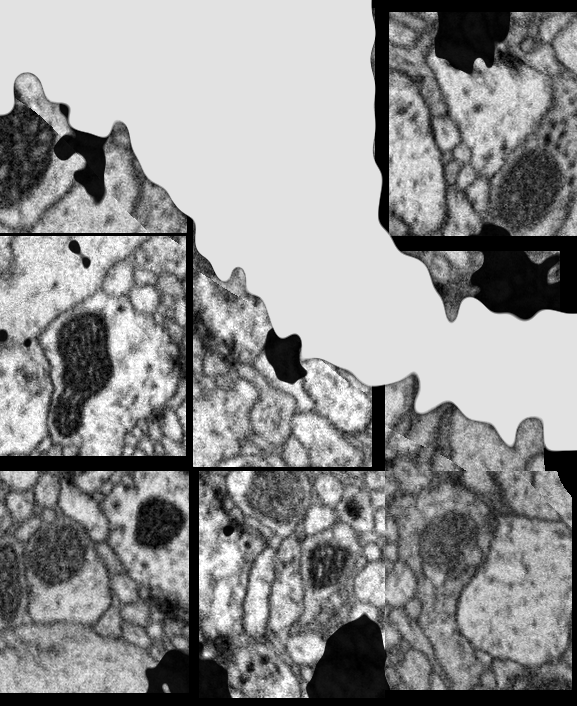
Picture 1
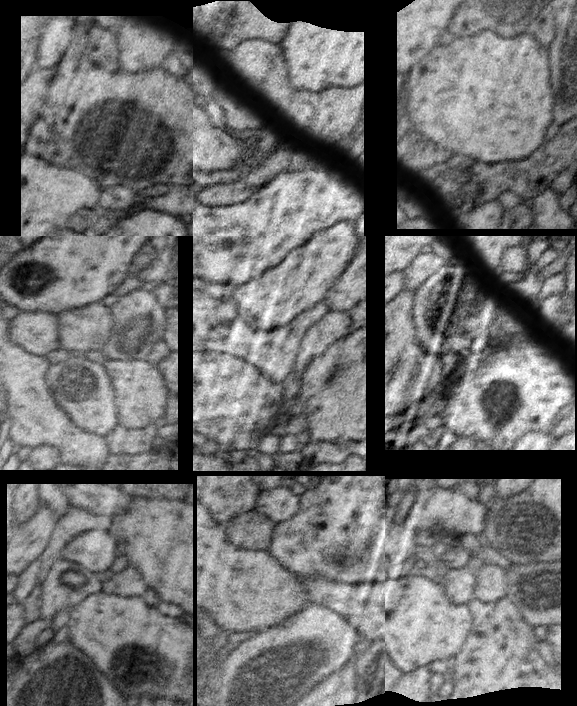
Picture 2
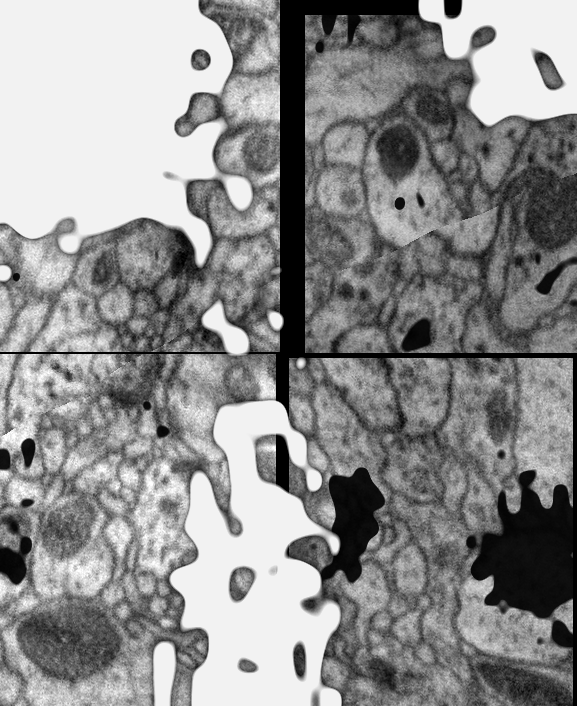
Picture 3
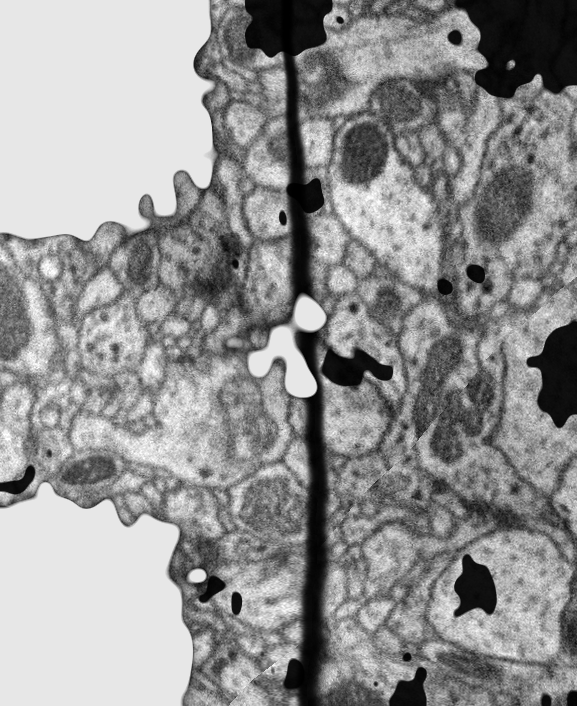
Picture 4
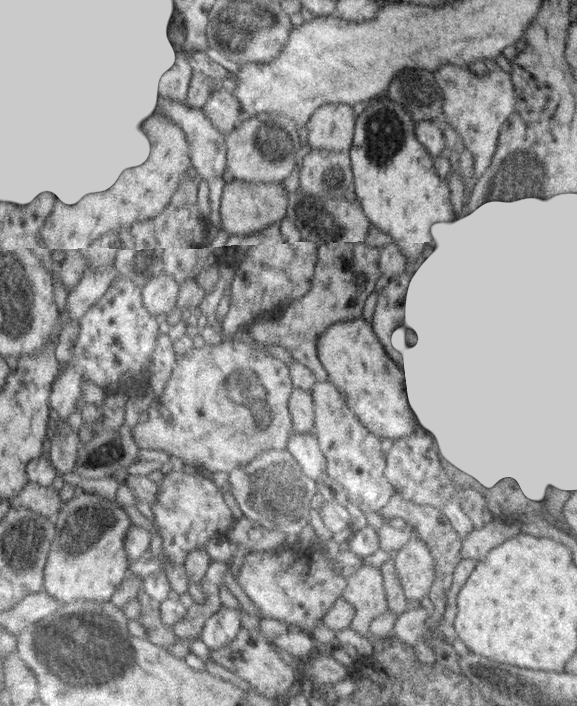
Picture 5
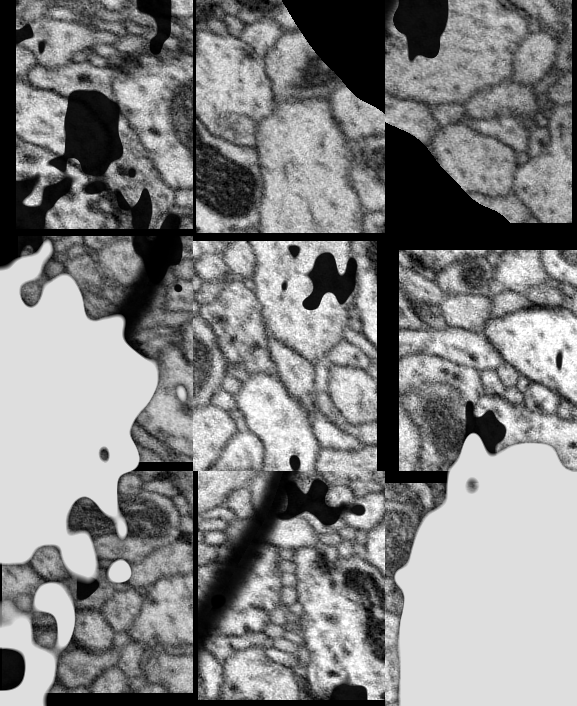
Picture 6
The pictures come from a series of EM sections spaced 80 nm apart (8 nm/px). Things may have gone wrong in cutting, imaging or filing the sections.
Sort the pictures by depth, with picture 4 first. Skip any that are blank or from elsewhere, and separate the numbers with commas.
4, 5, 3, 2, 1, 6

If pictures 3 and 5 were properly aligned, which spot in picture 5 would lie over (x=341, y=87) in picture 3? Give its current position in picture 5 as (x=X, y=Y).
(x=328, y=66)

